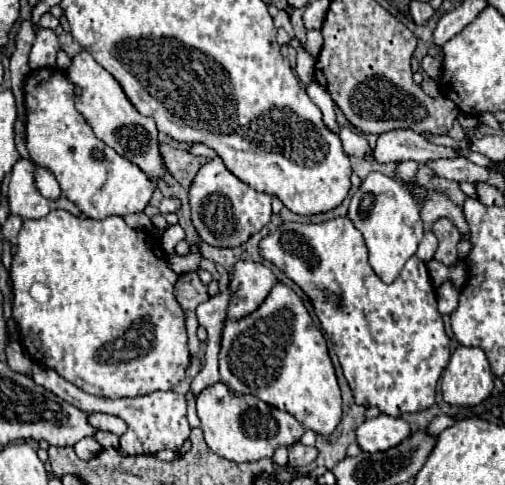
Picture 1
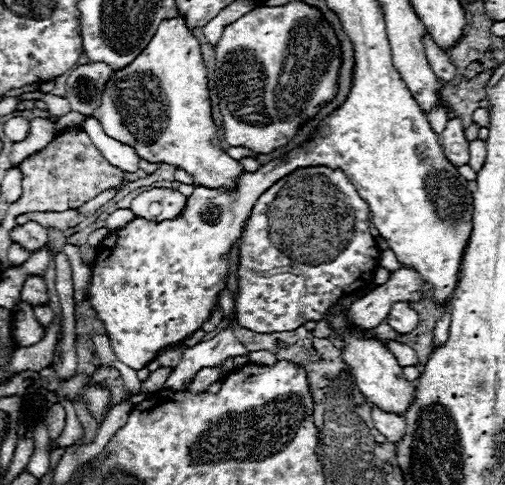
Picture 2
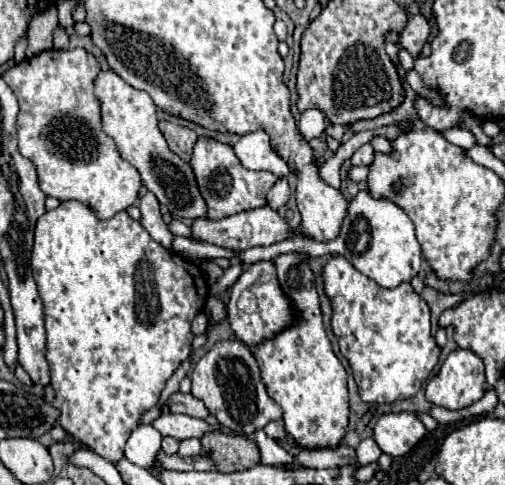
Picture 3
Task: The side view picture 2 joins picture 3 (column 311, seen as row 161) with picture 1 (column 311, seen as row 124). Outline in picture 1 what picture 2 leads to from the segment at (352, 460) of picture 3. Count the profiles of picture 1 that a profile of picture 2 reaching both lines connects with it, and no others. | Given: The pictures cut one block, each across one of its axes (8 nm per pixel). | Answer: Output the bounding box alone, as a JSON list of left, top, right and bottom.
[288,442,318,468]

